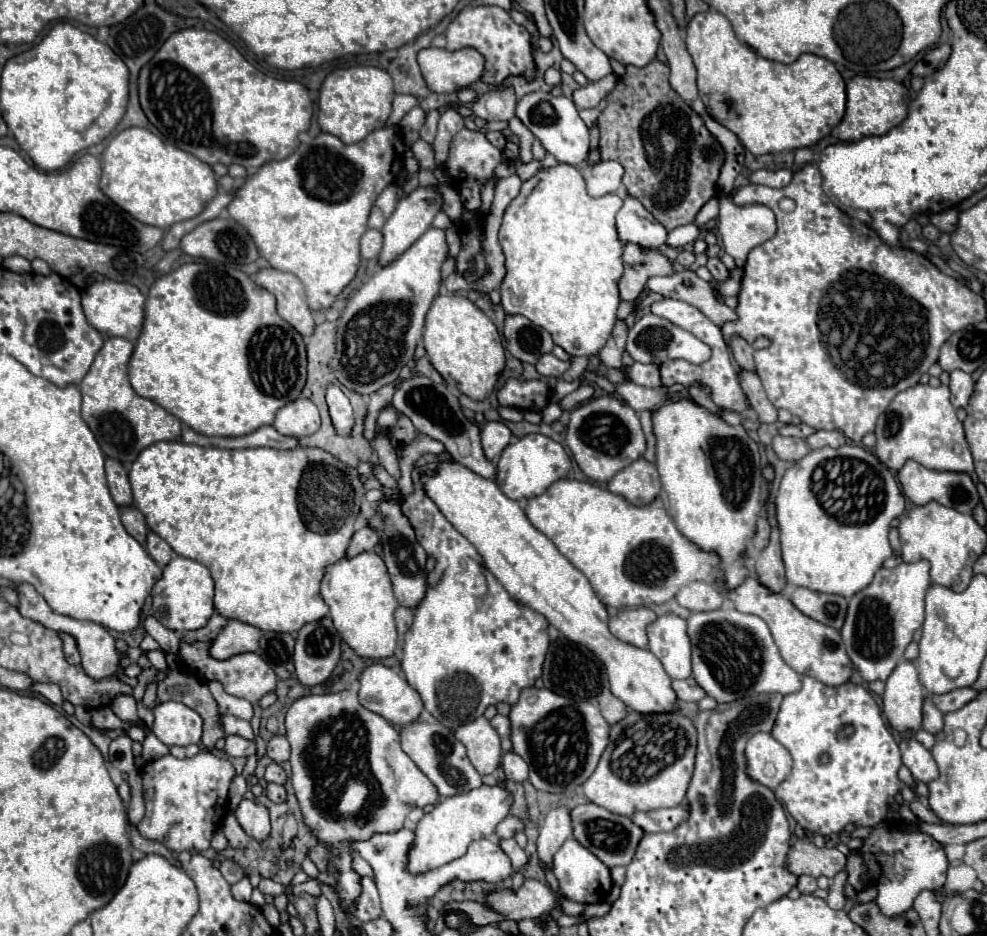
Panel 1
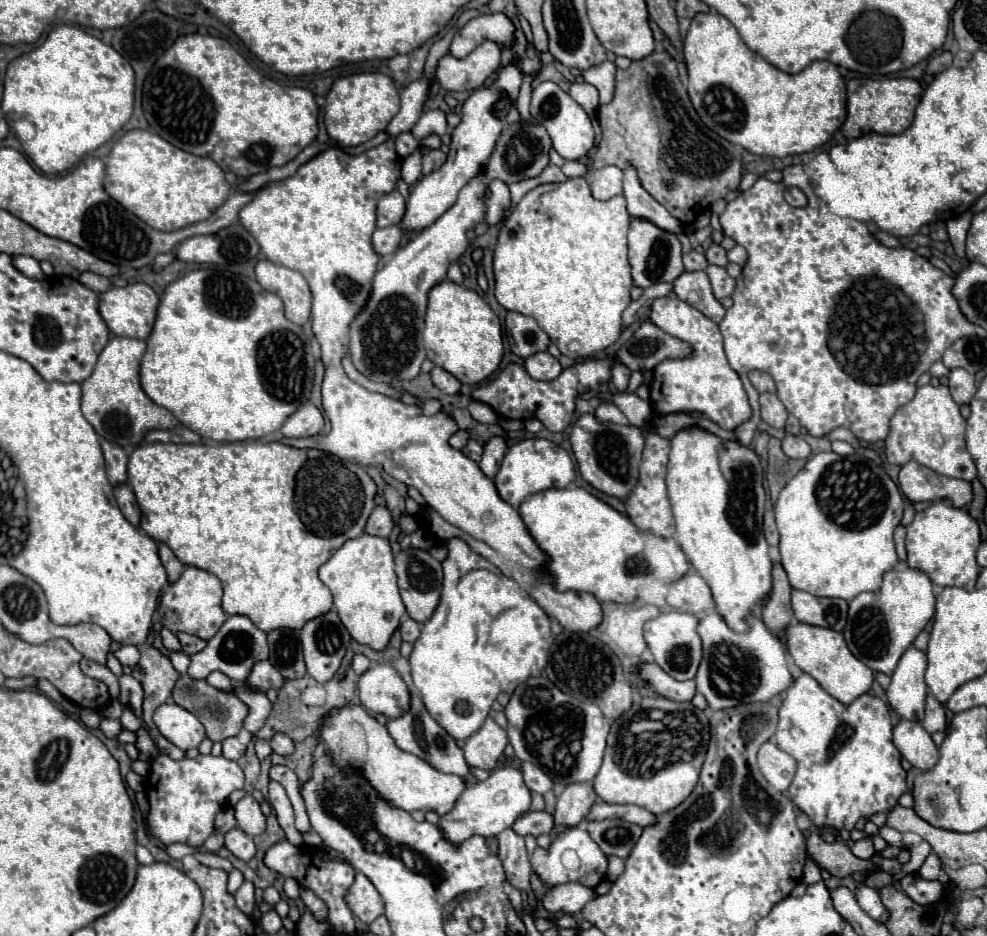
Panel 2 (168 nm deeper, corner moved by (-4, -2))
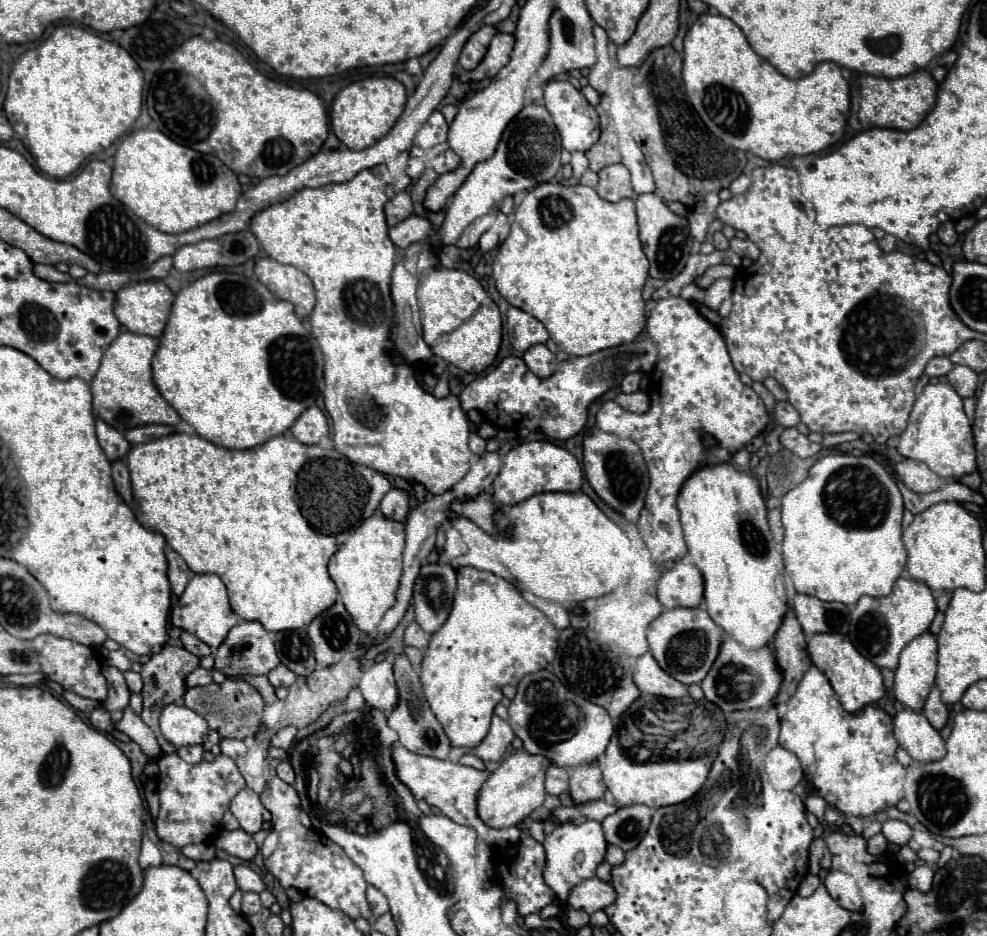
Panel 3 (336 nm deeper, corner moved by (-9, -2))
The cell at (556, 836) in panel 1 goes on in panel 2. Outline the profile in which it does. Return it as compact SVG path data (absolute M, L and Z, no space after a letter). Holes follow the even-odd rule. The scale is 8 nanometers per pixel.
M590 783L566 785L556 803L556 811L554 811L556 827L552 833L558 835L562 829L576 827L586 817L594 801L596 801L596 793Z

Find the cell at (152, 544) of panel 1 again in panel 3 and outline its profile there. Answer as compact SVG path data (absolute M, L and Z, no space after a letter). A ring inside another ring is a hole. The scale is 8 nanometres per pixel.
M167 547L165 553L167 553L167 561L169 561L169 571L167 573L169 573L169 581L171 581L171 591L175 595L181 595L193 573L187 567L187 563L183 561L183 557L179 553L175 553L171 547Z

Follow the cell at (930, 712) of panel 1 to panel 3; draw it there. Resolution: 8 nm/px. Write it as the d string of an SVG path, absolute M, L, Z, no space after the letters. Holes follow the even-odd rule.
M937 687L931 689L931 693L929 693L927 701L925 701L923 713L925 713L925 717L931 721L931 725L933 725L937 731L945 727L945 723L947 723L947 719L949 719L949 711L947 711L947 707L941 703L941 693L939 693Z

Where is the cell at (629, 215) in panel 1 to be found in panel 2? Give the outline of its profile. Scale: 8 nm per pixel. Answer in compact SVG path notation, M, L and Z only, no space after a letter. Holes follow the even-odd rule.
M628 165L624 169L624 197L628 203L628 213L632 217L644 217L666 231L682 233L682 223L672 217L650 193L646 193L634 165Z

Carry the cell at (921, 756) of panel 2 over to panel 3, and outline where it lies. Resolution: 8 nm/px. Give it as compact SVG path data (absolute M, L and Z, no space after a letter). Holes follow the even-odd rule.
M903 709L895 715L895 739L915 761L931 763L945 757L945 741L923 713Z

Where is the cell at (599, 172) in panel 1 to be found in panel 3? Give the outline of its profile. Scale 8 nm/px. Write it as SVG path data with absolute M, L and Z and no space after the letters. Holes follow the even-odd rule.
M621 163L619 165L609 165L609 167L599 171L597 193L605 201L621 201L625 197L629 197L629 199L637 197L631 189L627 167L621 165Z

